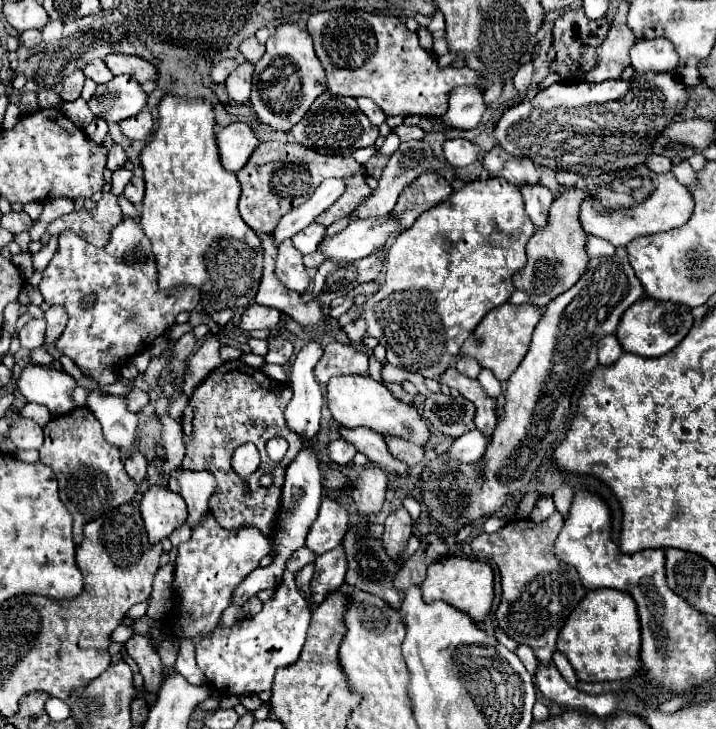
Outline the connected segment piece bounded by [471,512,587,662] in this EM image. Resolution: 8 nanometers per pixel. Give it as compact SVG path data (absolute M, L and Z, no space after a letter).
M553 512L547 520L535 524L531 520L515 520L495 534L479 534L471 548L479 560L493 562L501 574L501 602L497 606L499 628L519 644L533 648L539 662L551 662L563 620L585 596L585 588L577 570L555 558L553 542L563 528L563 516Z

